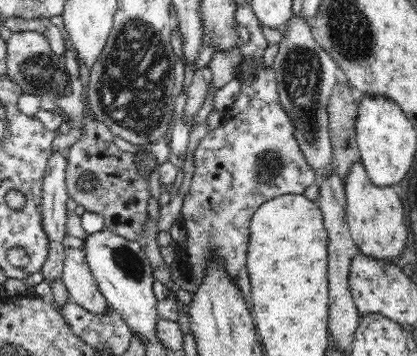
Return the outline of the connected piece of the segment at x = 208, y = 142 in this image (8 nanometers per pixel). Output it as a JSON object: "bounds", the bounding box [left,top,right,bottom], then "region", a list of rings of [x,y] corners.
{"bounds":[177,67,319,280],"region":[[[272,67],[261,68],[247,80],[241,80],[241,94],[231,106],[231,110],[226,110],[227,114],[222,116],[221,126],[209,131],[194,150],[195,170],[189,192],[185,194],[181,219],[187,242],[177,253],[185,262],[190,278],[203,276],[204,265],[209,257],[215,255],[225,261],[230,279],[237,280],[237,274],[246,267],[249,228],[253,214],[268,200],[287,194],[303,195],[309,186],[319,181],[319,176],[310,164],[307,164],[306,156],[294,137],[293,120],[280,104],[276,74],[273,74],[273,71]]]}

